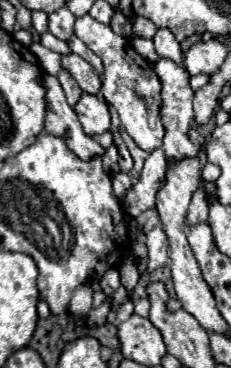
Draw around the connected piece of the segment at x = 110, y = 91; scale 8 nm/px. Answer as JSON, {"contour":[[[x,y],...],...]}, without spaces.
{"contour":[[[80,16],[74,24],[74,34],[104,62],[104,82],[102,82],[102,94],[104,98],[118,110],[120,122],[126,128],[126,132],[134,138],[134,142],[146,150],[152,152],[154,148],[162,146],[164,138],[164,126],[160,120],[160,80],[156,80],[156,74],[152,72],[152,64],[146,62],[136,50],[130,50],[130,42],[118,34],[112,32],[110,24],[100,24],[92,20],[92,16]]]}

